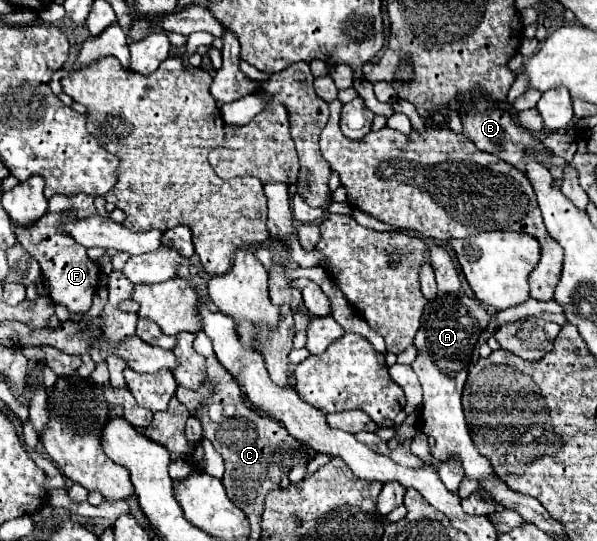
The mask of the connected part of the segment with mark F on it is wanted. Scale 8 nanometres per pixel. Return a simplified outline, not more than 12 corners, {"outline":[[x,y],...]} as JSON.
{"outline":[[46,212],[16,228],[54,304],[88,312],[100,268]]}

